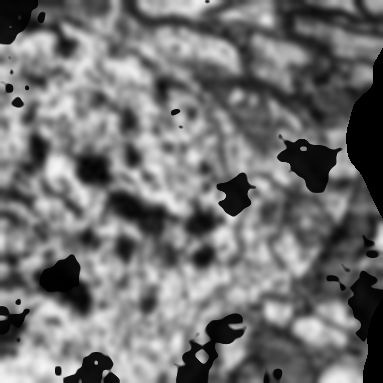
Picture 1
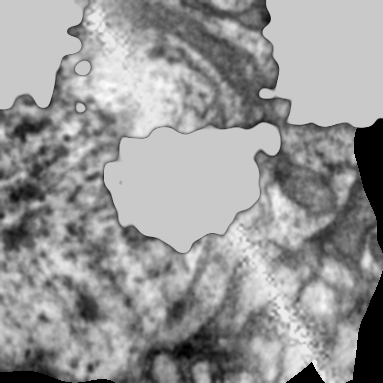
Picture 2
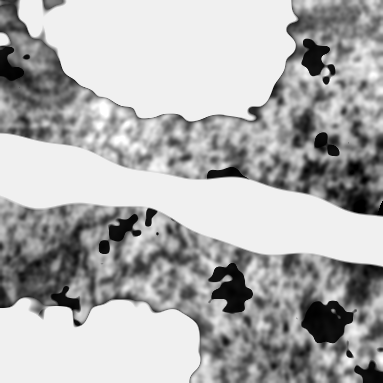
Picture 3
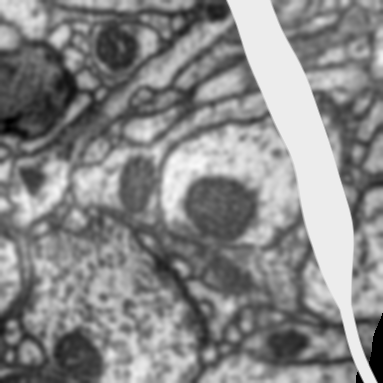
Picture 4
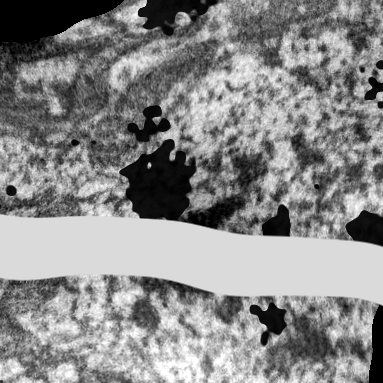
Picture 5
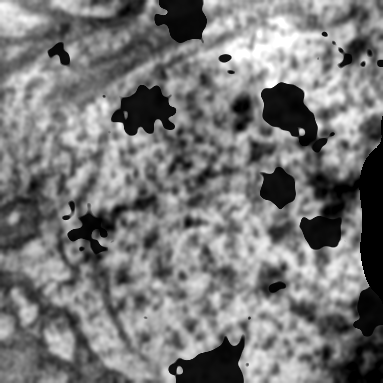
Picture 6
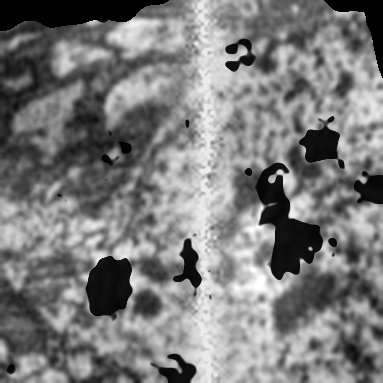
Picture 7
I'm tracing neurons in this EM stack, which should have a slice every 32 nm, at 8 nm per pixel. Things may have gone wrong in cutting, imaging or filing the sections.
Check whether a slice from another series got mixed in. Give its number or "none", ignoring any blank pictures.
4

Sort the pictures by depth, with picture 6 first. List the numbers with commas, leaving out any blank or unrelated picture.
6, 3, 2, 5, 7, 1

